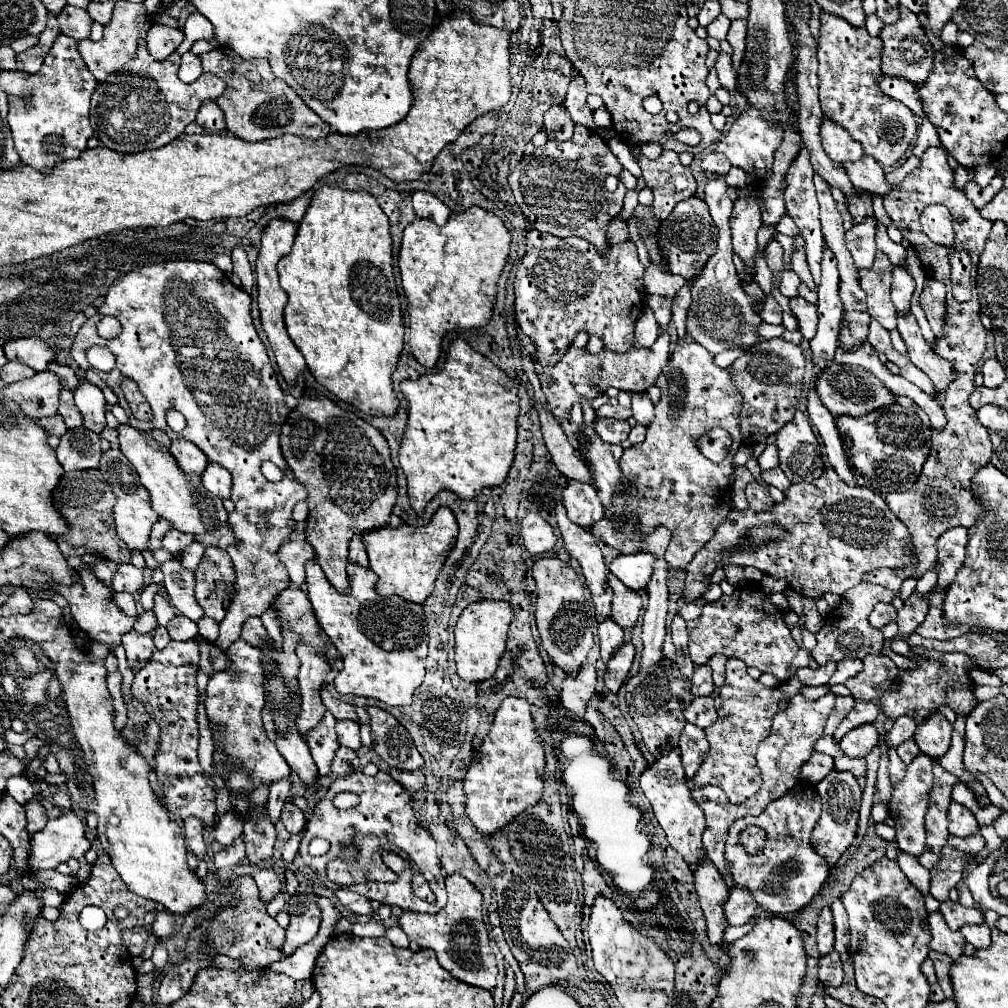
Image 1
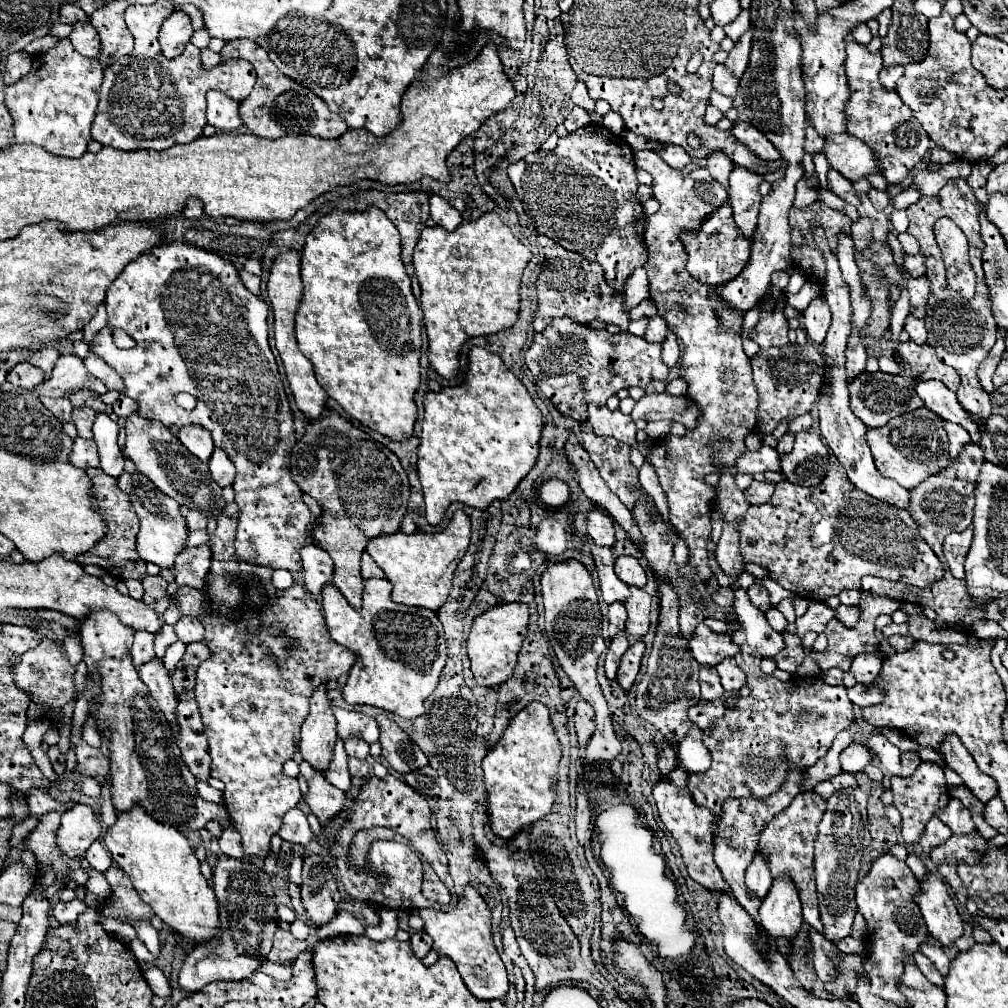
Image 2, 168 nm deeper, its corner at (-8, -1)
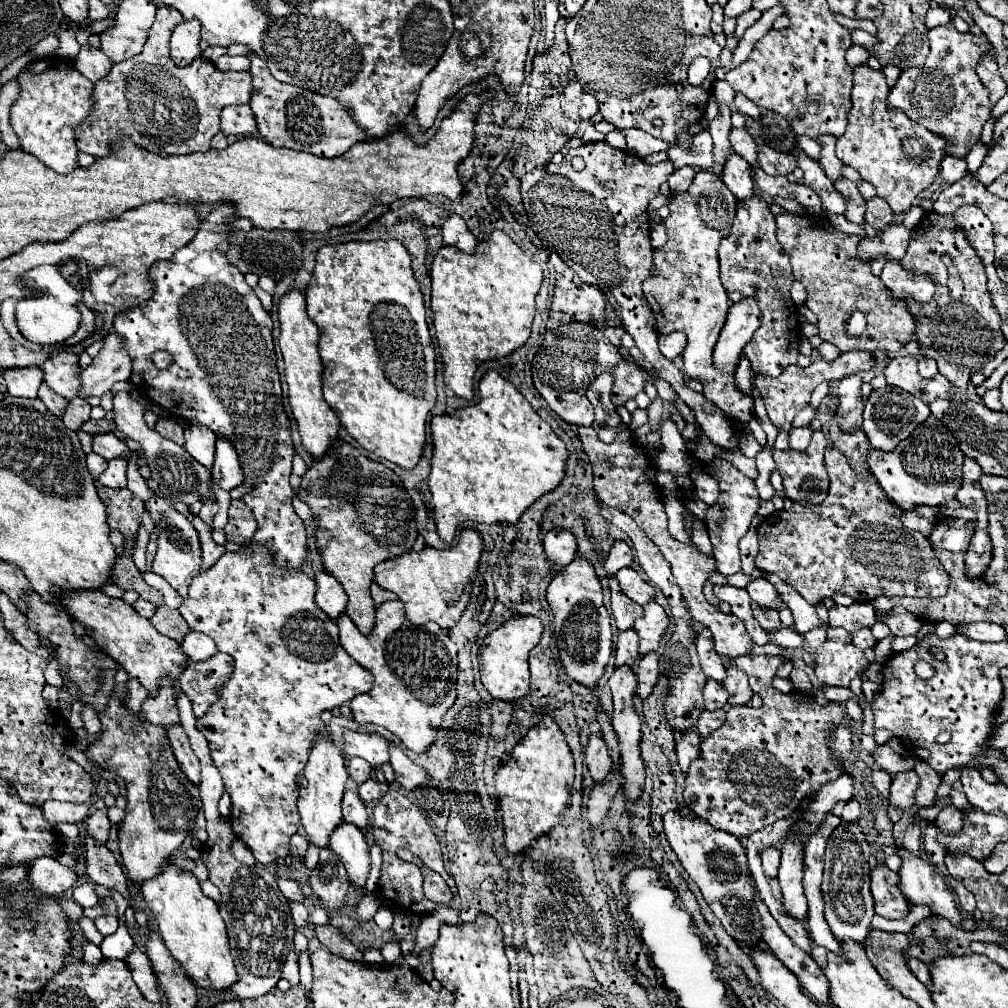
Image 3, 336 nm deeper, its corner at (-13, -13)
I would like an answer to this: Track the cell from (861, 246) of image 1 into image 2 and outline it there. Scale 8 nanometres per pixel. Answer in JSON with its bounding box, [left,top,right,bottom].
[868,188,890,210]

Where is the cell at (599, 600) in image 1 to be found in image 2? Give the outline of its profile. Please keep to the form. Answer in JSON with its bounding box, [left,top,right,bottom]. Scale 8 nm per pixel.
[608,602,628,630]

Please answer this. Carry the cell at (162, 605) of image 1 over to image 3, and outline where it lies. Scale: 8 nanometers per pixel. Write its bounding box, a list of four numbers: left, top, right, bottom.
[141,678,179,726]

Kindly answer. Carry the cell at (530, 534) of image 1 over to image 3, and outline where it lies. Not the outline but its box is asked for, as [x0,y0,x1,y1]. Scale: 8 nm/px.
[543,530,577,566]

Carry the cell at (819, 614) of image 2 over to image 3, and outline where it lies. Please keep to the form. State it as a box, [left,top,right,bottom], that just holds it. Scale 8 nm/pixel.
[829,602,875,632]

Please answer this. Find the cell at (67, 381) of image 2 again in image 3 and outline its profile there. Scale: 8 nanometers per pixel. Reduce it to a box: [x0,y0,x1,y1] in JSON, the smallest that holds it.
[79,332,131,398]

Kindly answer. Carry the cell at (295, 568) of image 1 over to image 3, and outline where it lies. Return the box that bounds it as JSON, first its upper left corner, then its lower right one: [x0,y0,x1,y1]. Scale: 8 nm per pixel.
[315,570,347,620]

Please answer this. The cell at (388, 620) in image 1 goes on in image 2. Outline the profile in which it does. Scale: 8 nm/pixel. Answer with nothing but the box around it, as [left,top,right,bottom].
[322,578,448,718]

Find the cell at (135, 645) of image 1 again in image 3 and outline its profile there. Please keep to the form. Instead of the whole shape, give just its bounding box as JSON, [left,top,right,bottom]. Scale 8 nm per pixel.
[167,726,201,782]

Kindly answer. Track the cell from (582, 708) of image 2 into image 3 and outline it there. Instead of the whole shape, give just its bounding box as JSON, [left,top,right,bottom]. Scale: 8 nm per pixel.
[585,732,611,782]

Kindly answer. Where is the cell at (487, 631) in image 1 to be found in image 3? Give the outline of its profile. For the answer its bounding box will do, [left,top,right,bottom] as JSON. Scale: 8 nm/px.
[479,616,543,700]

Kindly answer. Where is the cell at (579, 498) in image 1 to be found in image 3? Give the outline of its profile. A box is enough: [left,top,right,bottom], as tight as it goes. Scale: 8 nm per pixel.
[605,540,633,576]

